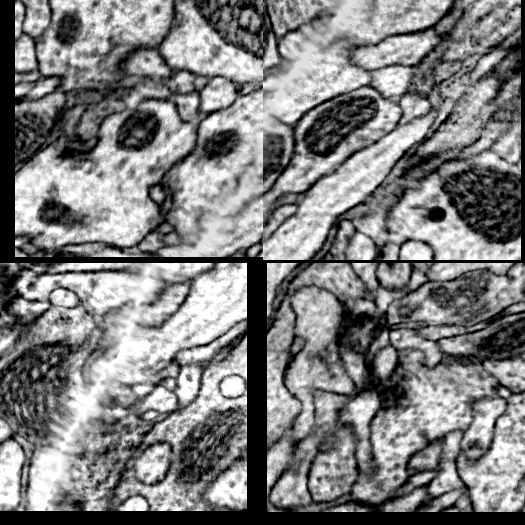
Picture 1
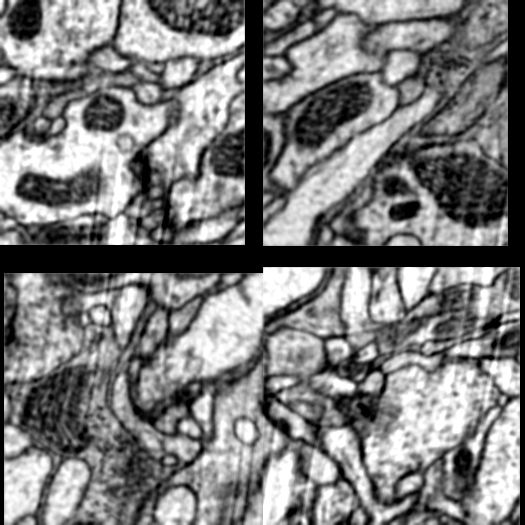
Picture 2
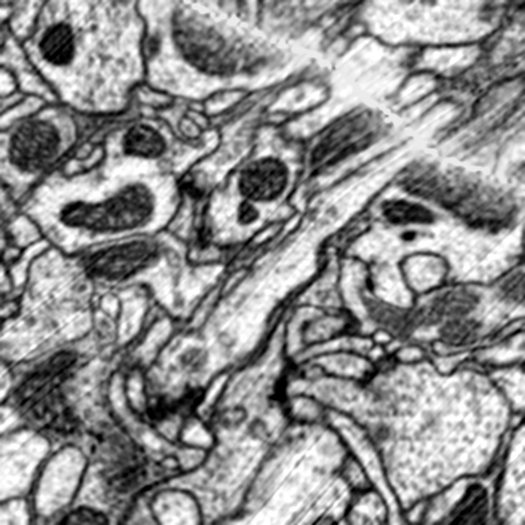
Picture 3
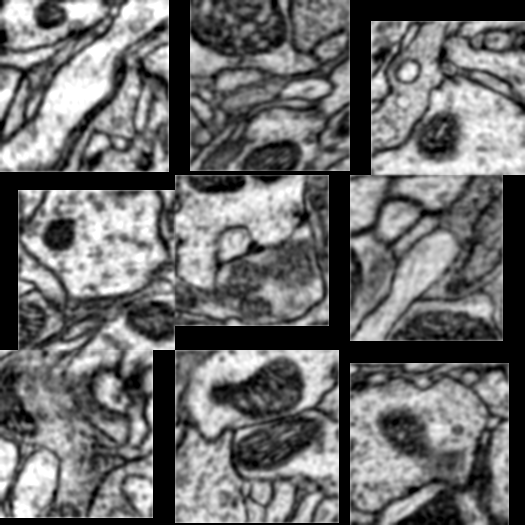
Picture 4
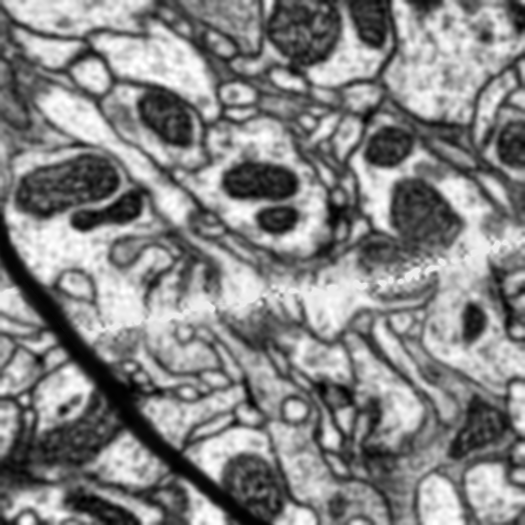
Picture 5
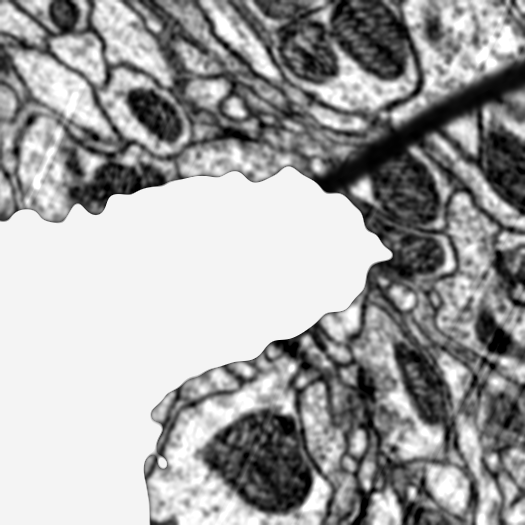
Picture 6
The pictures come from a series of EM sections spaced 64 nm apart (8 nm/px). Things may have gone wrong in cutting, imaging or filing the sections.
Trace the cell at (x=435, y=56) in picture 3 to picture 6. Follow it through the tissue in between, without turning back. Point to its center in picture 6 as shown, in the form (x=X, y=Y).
(x=4, y=17)

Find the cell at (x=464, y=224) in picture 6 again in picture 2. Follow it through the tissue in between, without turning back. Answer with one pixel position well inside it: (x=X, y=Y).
(x=42, y=339)

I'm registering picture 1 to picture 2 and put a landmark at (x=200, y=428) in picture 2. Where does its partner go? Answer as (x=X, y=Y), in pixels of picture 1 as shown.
(x=182, y=386)

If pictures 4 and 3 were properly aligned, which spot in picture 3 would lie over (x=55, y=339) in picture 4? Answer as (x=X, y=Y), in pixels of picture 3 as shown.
(x=70, y=161)

